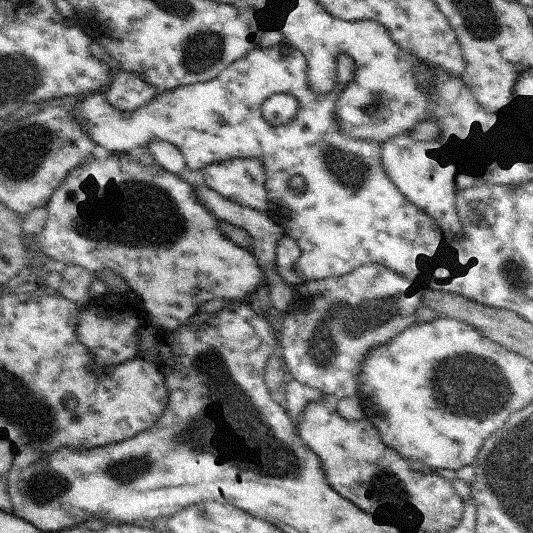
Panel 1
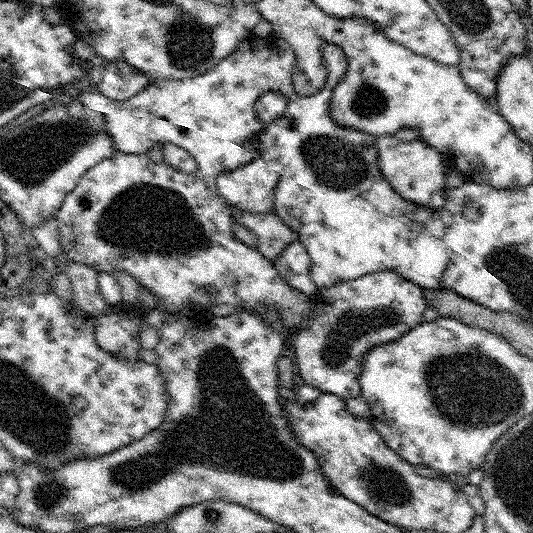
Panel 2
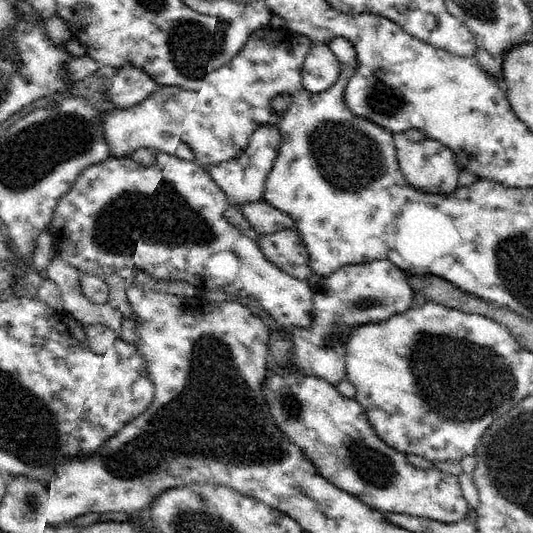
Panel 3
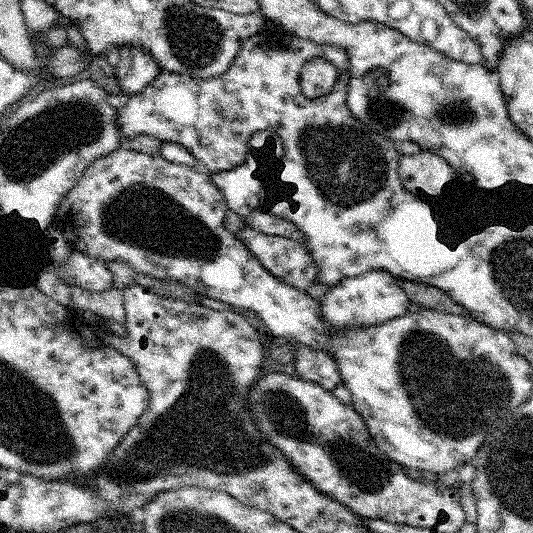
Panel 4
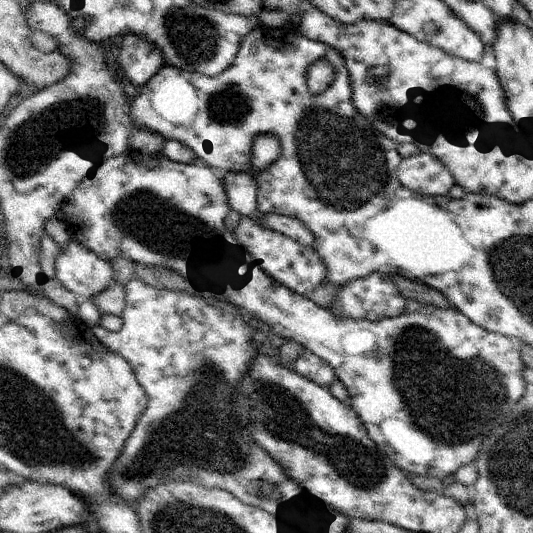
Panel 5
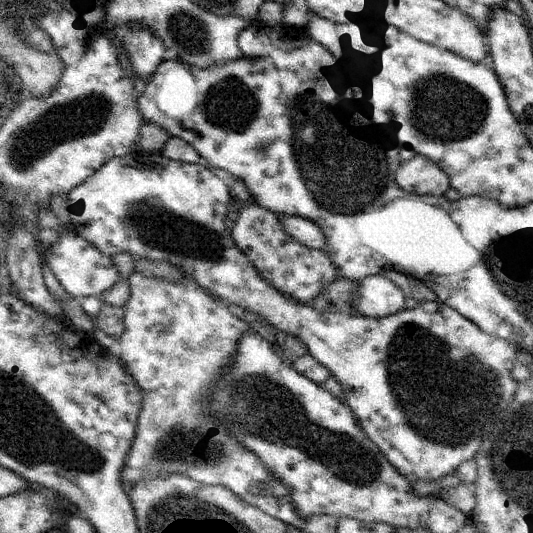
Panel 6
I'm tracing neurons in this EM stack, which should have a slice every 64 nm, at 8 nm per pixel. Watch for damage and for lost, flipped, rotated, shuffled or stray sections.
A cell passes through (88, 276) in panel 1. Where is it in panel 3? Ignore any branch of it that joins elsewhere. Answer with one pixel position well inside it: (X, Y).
(75, 302)

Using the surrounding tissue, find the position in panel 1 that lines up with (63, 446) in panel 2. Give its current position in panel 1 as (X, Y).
(53, 442)

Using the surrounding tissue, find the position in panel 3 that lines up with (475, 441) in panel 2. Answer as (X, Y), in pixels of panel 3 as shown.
(467, 428)

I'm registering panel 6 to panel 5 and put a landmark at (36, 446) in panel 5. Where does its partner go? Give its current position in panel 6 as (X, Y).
(36, 446)

